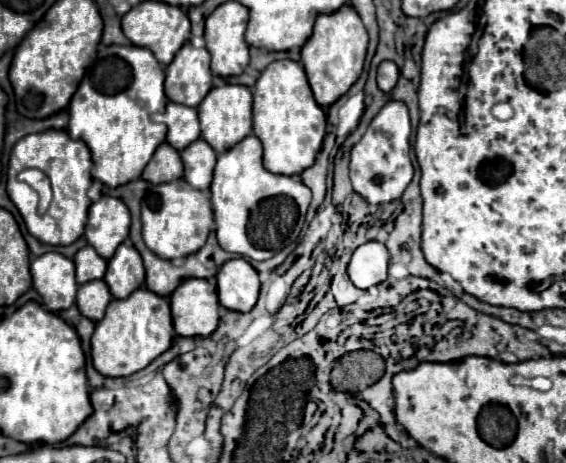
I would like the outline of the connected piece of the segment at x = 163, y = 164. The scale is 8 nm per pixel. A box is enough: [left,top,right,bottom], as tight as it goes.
[143,143,183,185]

